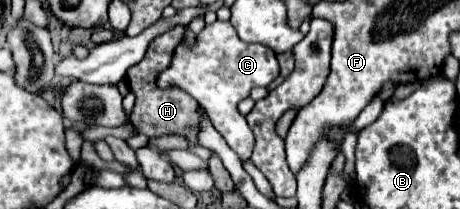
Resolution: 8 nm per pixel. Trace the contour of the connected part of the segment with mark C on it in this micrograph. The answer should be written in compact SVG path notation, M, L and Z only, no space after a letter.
M214 22L206 24L206 28L196 36L192 46L180 42L172 54L172 62L164 68L156 84L158 88L176 86L190 94L208 114L214 128L224 136L228 146L238 154L238 158L250 160L254 148L254 136L248 128L248 122L242 114L238 114L238 102L250 96L254 86L268 86L280 74L280 66L272 48L264 44L246 44L236 38L236 32L230 22Z

